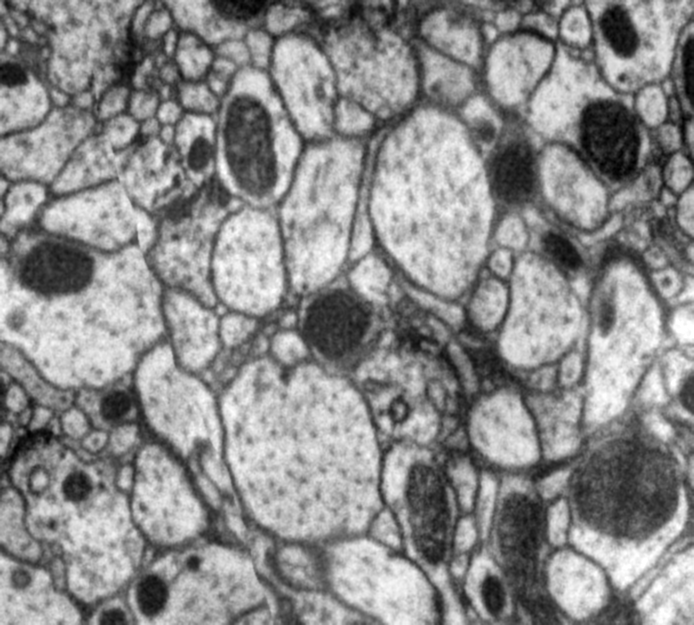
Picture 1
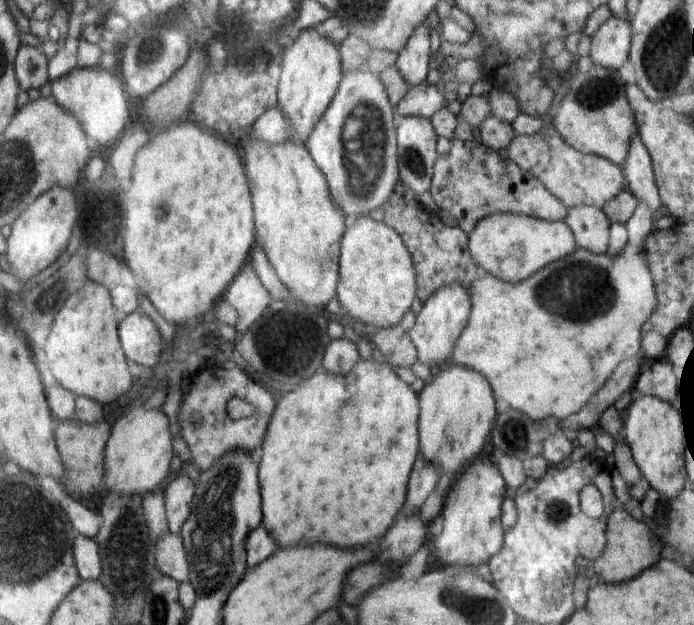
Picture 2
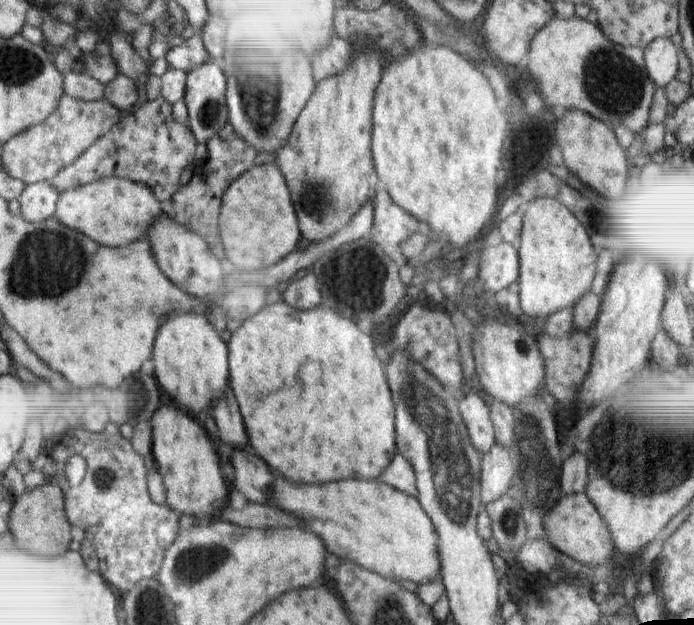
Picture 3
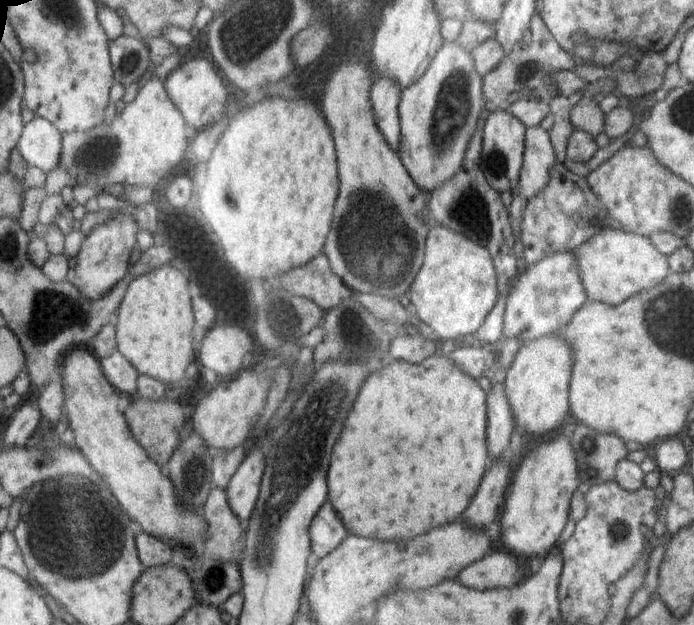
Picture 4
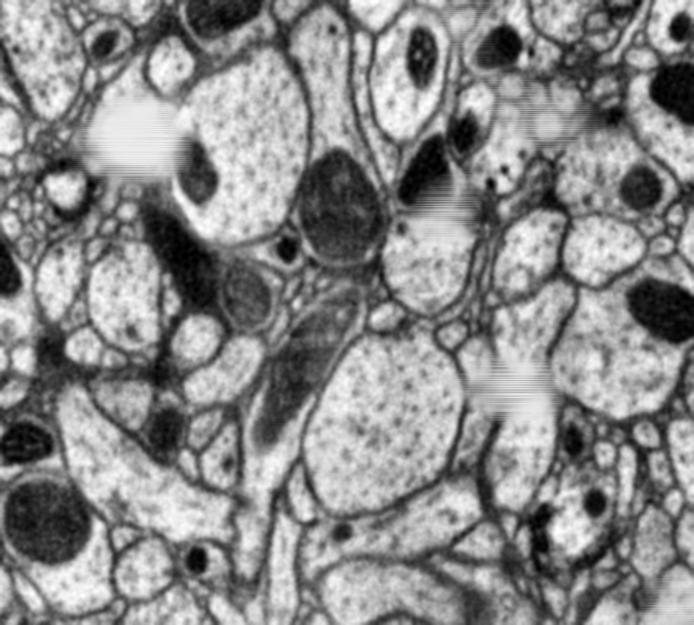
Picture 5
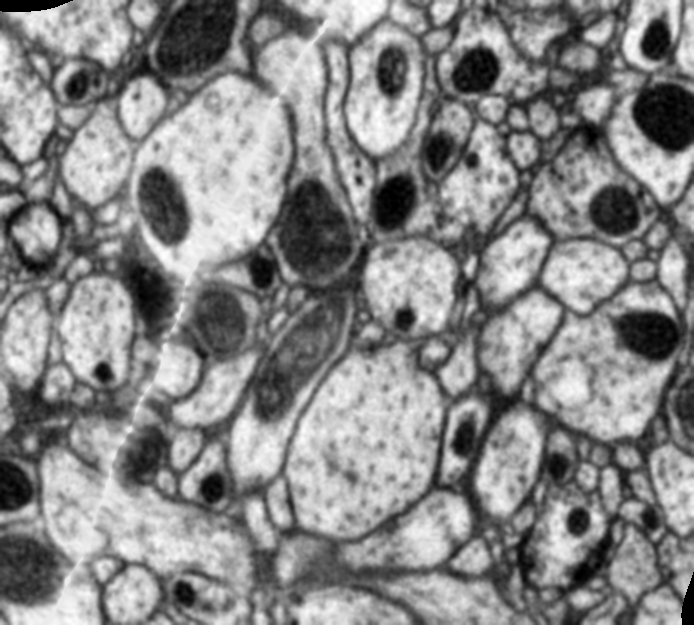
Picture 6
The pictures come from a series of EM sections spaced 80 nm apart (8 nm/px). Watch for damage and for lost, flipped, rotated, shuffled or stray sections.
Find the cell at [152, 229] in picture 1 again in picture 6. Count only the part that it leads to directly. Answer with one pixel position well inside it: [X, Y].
[581, 273]

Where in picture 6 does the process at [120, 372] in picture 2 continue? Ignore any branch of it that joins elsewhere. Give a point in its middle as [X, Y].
[96, 327]

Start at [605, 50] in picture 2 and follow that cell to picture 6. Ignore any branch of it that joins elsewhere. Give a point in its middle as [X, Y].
[655, 20]

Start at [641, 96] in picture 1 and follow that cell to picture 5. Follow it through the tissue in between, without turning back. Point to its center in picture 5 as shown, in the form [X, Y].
[4, 133]

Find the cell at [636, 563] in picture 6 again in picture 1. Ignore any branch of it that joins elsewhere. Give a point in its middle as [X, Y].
[2, 527]

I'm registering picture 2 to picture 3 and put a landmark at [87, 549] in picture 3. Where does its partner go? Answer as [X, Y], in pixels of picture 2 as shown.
[579, 580]

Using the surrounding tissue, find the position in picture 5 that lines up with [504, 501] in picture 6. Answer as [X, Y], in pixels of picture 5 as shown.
[521, 477]

